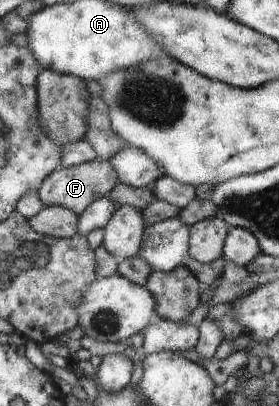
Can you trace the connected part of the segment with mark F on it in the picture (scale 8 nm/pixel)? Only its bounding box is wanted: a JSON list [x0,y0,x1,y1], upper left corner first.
[41,158,120,217]

